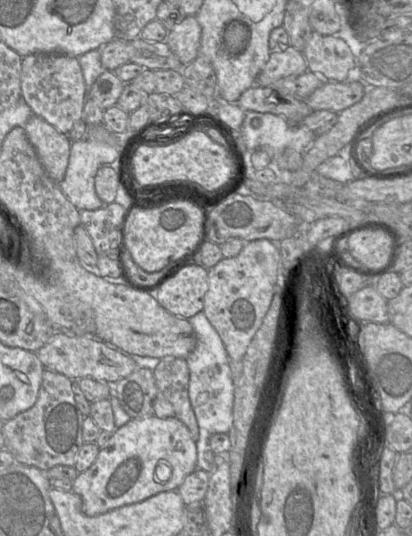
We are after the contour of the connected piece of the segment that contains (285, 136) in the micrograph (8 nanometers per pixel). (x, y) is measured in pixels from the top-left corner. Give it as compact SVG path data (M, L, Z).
M246 111L240 135L248 151L266 151L271 161L287 147L305 152L315 139L314 132L302 121L290 127L283 116L254 111Z

